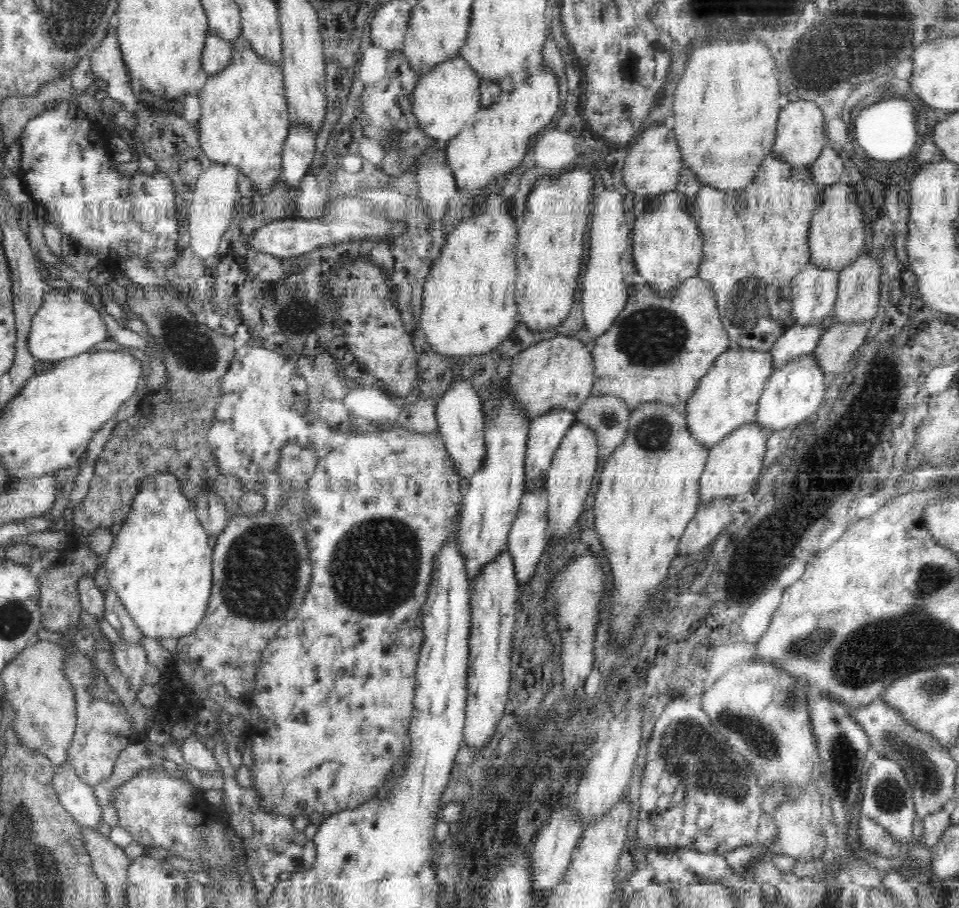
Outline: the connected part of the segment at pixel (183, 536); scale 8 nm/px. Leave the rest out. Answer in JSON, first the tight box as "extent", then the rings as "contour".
{"extent":[103,473,213,641],"contour":[[[169,473],[164,474],[154,474],[149,476],[147,479],[142,480],[140,490],[134,496],[134,501],[128,513],[128,516],[124,518],[122,522],[122,530],[118,533],[110,550],[103,556],[103,567],[105,568],[106,578],[109,581],[109,588],[118,595],[121,603],[125,606],[125,609],[130,613],[132,619],[138,628],[143,632],[148,638],[156,639],[157,641],[164,640],[164,638],[180,638],[180,636],[186,636],[190,632],[194,632],[200,620],[205,615],[206,608],[208,606],[208,600],[210,598],[210,593],[213,586],[213,576],[212,576],[212,552],[213,549],[208,545],[208,534],[203,529],[197,514],[195,513],[195,508],[193,500],[188,499],[180,491],[180,483],[178,477],[173,476]]]}

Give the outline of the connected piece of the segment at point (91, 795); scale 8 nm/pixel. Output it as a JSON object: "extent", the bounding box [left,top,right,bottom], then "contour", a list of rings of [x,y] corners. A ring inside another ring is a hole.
{"extent":[52,762,104,831],"contour":[[[64,762],[56,768],[52,786],[62,806],[81,826],[98,831],[104,817],[94,787],[78,777],[70,763]]]}

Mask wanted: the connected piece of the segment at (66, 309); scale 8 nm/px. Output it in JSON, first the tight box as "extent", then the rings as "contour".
{"extent":[26,288,108,362],"contour":[[[51,288],[47,291],[43,309],[37,311],[32,318],[26,345],[28,345],[30,353],[37,360],[57,362],[93,350],[95,344],[106,340],[106,338],[108,338],[106,324],[102,321],[102,316],[100,316],[98,310],[88,301],[88,295],[86,293],[81,289],[71,289],[65,292],[64,289]]]}

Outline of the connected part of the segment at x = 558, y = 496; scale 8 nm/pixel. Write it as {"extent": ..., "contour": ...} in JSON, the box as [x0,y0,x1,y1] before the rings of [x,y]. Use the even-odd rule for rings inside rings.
{"extent":[545,422,598,542],"contour":[[[578,422],[572,424],[556,451],[545,480],[548,493],[548,540],[558,542],[561,538],[570,536],[572,530],[576,528],[594,482],[594,474],[598,470],[598,450],[596,434],[585,424]]]}

